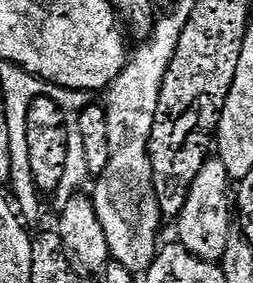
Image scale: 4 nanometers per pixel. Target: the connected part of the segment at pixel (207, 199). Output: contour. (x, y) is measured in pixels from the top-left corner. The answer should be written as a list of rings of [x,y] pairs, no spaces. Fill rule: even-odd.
[[[211,157],[206,160],[203,164],[203,167],[200,168],[198,173],[195,174],[195,180],[191,182],[191,184],[186,188],[187,191],[187,200],[183,203],[183,212],[179,215],[179,235],[177,235],[178,242],[183,244],[183,248],[186,251],[192,251],[193,254],[199,258],[210,258],[210,257],[219,257],[215,255],[223,255],[227,251],[227,246],[231,243],[231,227],[233,231],[233,203],[229,198],[229,191],[227,195],[227,183],[229,184],[229,176],[227,174],[227,170],[225,169],[225,165],[219,160],[217,157]]]

